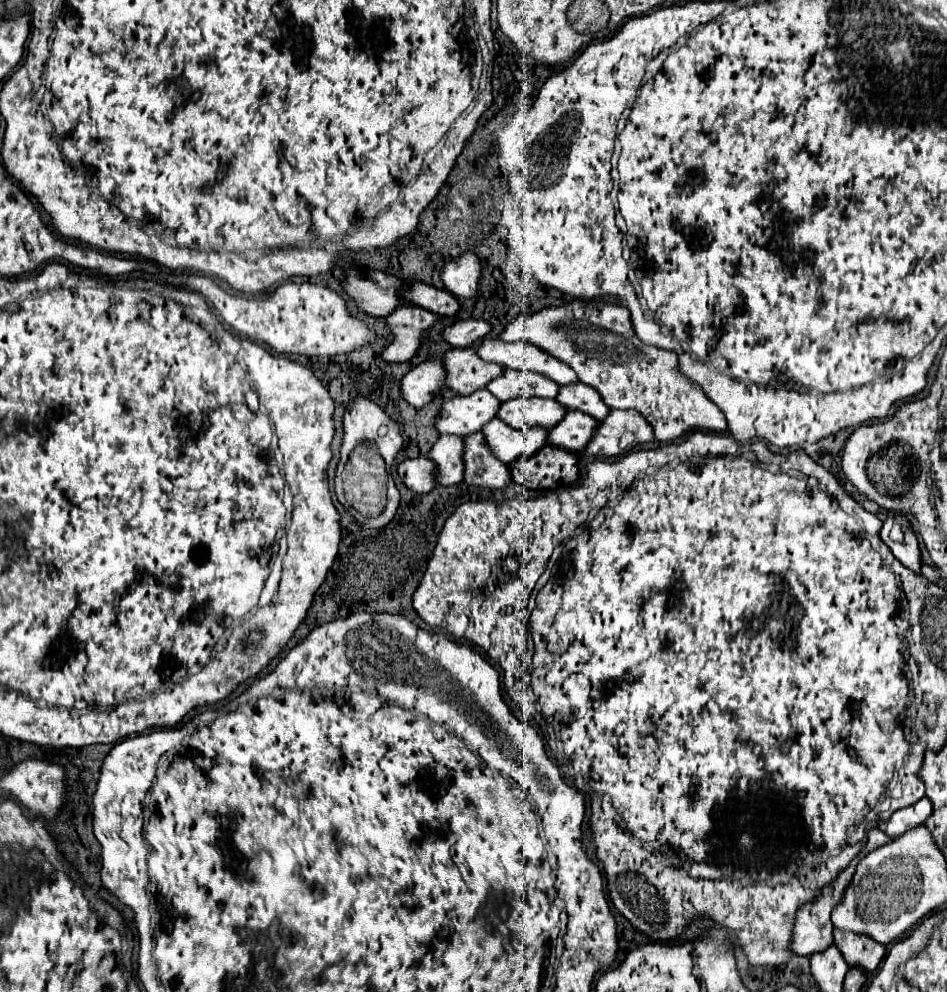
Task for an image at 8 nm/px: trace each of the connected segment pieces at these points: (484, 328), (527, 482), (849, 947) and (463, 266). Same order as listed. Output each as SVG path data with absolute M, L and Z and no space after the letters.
M459 320L449 326L443 336L449 344L459 348L469 348L483 340L491 332L491 324L487 320Z
M545 446L527 460L515 460L511 472L513 480L527 488L553 490L573 484L579 478L579 454Z
M833 930L833 944L841 950L843 958L849 962L849 966L863 966L867 972L873 972L881 958L885 956L885 944L875 942L873 938L865 934L853 934L843 930Z
M471 250L463 256L451 260L443 268L443 284L445 290L455 294L457 298L477 298L479 282L481 282L481 260Z

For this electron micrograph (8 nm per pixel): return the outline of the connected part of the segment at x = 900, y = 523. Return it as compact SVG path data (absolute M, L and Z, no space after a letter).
M901 516L885 520L881 528L881 540L891 548L893 556L903 566L907 566L915 574L921 574L921 550L913 530L907 524L909 522Z

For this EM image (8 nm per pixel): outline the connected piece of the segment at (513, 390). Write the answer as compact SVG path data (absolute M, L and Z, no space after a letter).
M509 370L501 378L495 378L487 384L487 390L497 396L501 402L517 398L517 396L541 396L541 398L555 398L559 392L559 384L543 374L537 372L517 372Z

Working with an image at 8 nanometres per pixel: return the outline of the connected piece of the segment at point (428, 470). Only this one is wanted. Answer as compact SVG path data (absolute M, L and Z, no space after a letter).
M425 456L403 460L399 464L399 476L405 482L405 486L417 494L427 494L439 486L437 466Z

